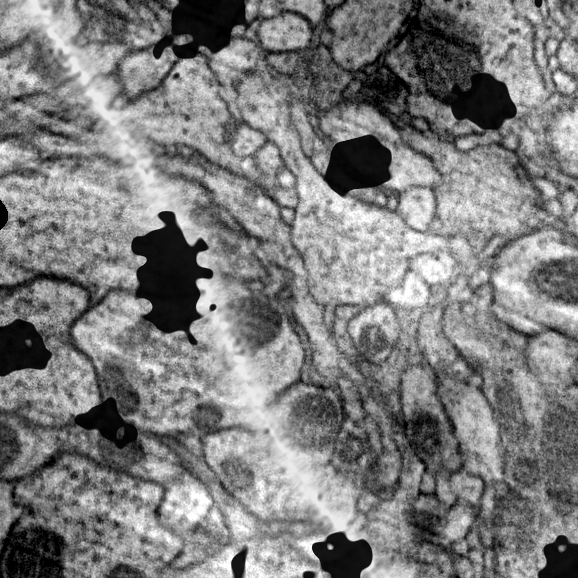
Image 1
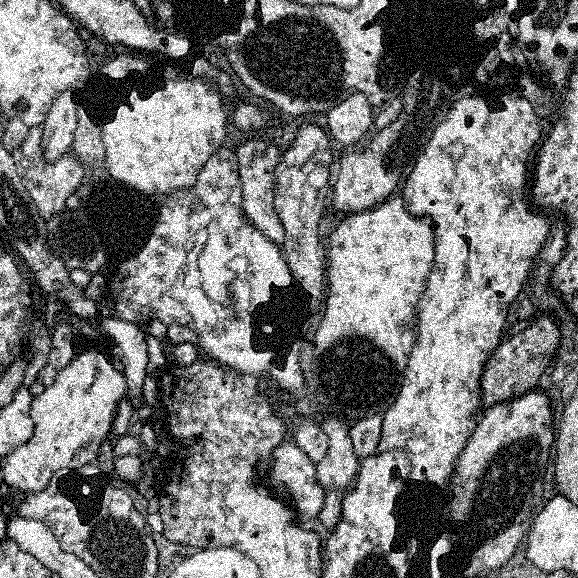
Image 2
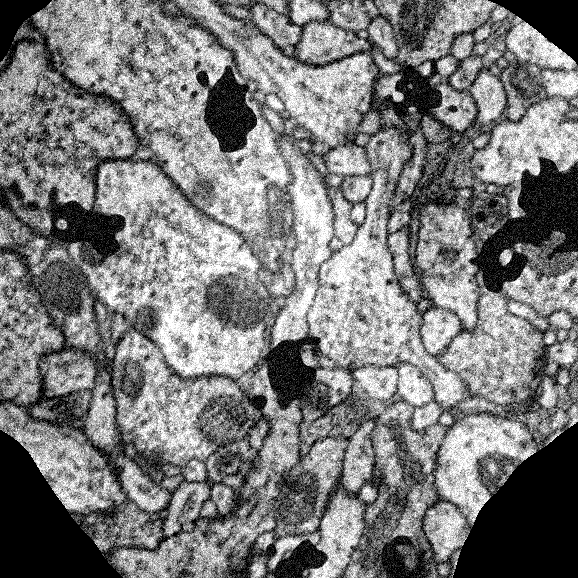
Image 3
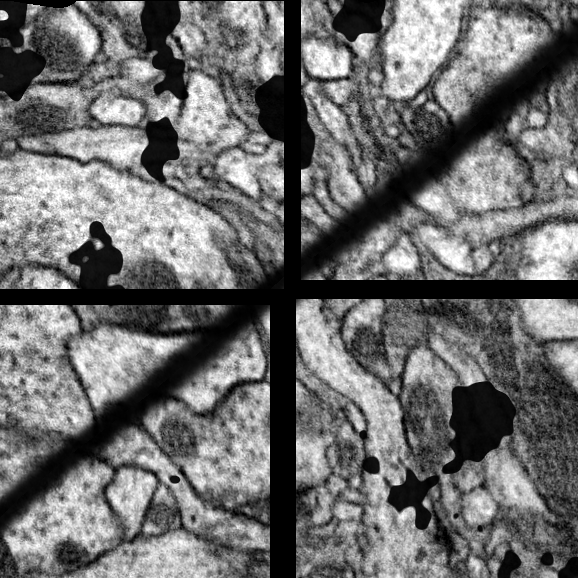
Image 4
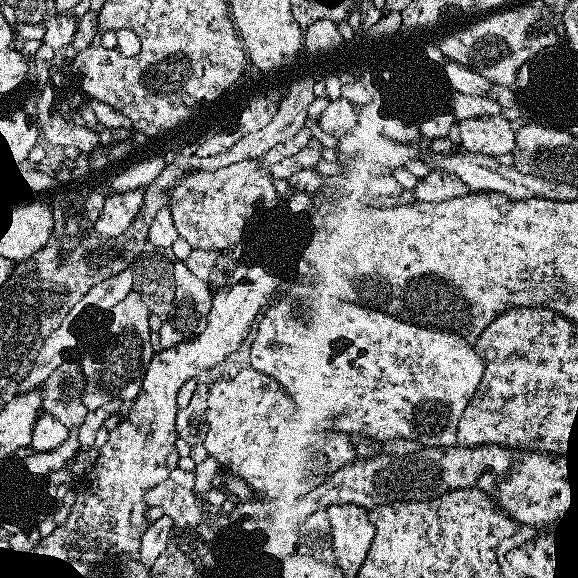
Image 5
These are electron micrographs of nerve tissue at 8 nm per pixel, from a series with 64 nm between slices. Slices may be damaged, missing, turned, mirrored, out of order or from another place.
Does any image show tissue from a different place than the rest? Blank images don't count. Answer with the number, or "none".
2

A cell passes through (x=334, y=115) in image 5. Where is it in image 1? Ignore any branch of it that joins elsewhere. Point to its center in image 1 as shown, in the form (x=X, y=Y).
(x=269, y=160)

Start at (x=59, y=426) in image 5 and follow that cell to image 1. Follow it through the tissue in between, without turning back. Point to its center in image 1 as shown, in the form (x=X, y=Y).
(x=455, y=525)

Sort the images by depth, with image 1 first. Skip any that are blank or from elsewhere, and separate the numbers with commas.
1, 3, 4, 5

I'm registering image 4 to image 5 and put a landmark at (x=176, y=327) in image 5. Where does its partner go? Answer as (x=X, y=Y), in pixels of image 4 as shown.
(x=376, y=363)

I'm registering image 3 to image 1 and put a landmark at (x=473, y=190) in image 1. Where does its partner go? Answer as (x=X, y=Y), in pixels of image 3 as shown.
(x=491, y=349)

